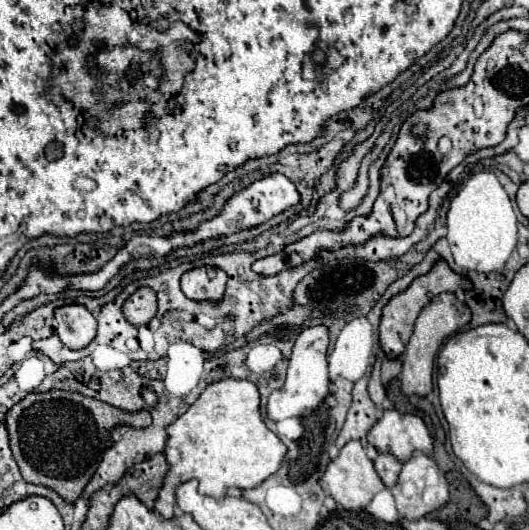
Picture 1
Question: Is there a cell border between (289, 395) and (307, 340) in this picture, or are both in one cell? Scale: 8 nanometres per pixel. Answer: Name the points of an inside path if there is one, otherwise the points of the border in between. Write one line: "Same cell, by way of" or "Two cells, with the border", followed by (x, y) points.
Same cell, by way of (300, 381), (301, 352)

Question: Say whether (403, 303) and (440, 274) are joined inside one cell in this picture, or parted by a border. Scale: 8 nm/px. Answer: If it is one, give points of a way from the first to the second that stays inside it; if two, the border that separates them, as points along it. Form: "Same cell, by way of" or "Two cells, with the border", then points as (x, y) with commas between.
Same cell, by way of (416, 286)

